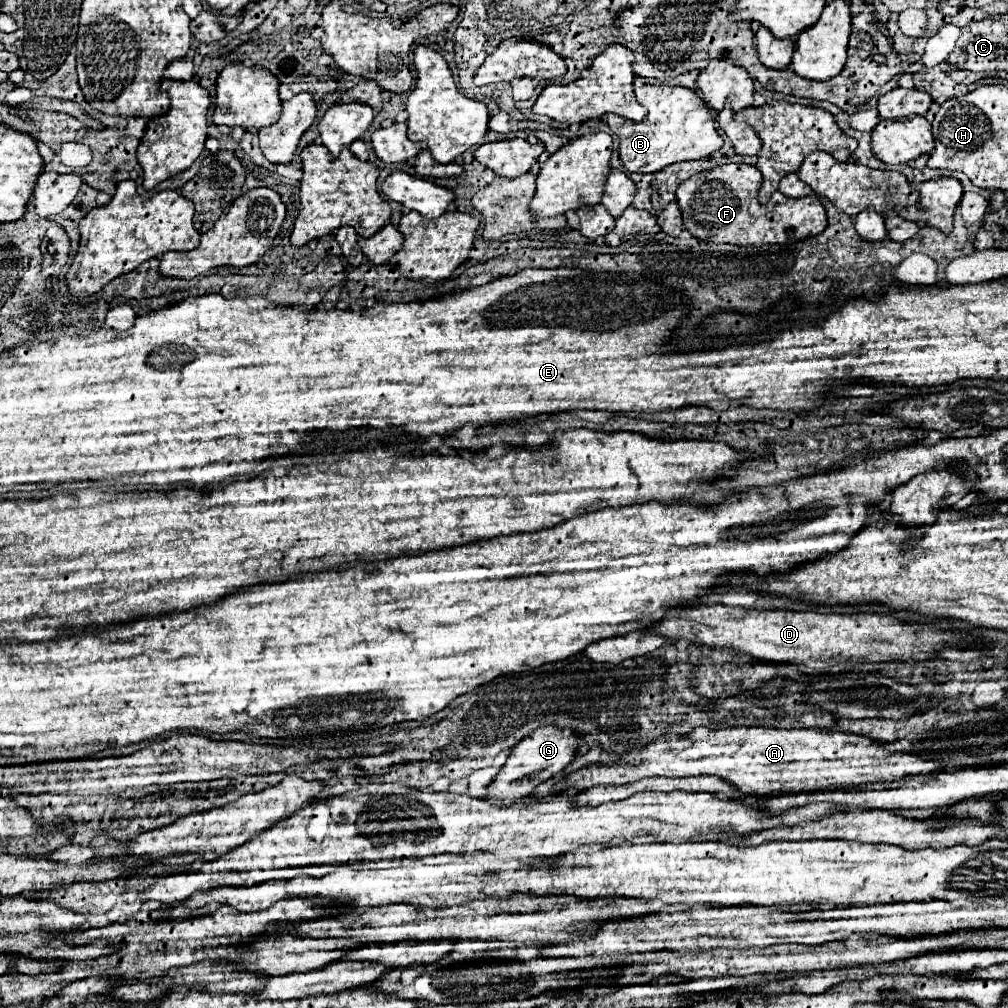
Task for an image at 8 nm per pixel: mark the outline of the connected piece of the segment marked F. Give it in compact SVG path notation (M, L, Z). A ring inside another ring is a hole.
M729 163L711 171L701 171L683 181L677 189L677 203L683 213L685 229L711 243L731 245L765 245L787 243L815 237L827 227L827 211L817 195L789 199L775 193L771 201L759 203L757 193L761 187L761 171L755 165Z

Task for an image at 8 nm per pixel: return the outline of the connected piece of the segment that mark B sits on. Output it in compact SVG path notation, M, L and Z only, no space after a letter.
M637 85L637 101L649 111L649 115L641 123L633 123L619 115L605 115L611 133L619 137L619 161L629 173L657 173L667 165L679 161L693 161L693 159L707 159L713 151L721 149L723 139L715 129L715 121L711 111L701 103L699 95L693 89L685 87L669 87L669 85Z

